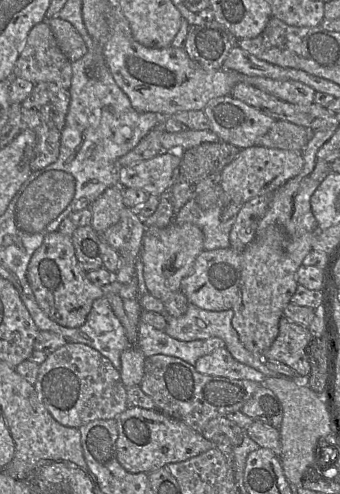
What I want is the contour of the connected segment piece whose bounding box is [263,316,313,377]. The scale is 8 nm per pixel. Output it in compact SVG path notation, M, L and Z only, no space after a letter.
M282 316L278 335L263 354L263 359L278 361L293 369L296 375L308 377L311 367L307 358L307 346L312 339L308 328Z

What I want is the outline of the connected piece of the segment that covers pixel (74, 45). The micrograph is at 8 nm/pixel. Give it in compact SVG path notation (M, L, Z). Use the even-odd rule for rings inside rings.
M58 17L45 21L48 21L59 48L71 62L79 60L87 53L84 39L70 22Z

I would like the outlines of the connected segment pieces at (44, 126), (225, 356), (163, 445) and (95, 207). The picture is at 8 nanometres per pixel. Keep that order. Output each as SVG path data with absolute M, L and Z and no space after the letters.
M52 82L36 84L31 94L21 103L22 130L32 130L37 138L34 156L30 162L32 172L43 169L57 161L61 133L65 126L69 104L69 90Z
M217 348L203 355L194 365L195 370L204 375L229 379L250 380L262 383L266 376L258 370L236 361L226 348Z
M127 408L115 420L118 429L117 460L130 473L149 474L170 463L185 461L214 447L213 442L204 438L201 433L156 409Z
M119 185L109 187L90 203L89 208L92 212L90 226L101 235L120 220L121 212L125 208L123 189Z

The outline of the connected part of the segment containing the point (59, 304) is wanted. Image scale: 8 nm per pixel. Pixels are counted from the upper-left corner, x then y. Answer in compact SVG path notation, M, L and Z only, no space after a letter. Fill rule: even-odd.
M54 231L45 236L42 245L33 253L27 268L27 280L38 306L51 320L66 328L78 328L85 323L94 301L104 296L103 289L94 285L86 273L78 263L71 236Z

